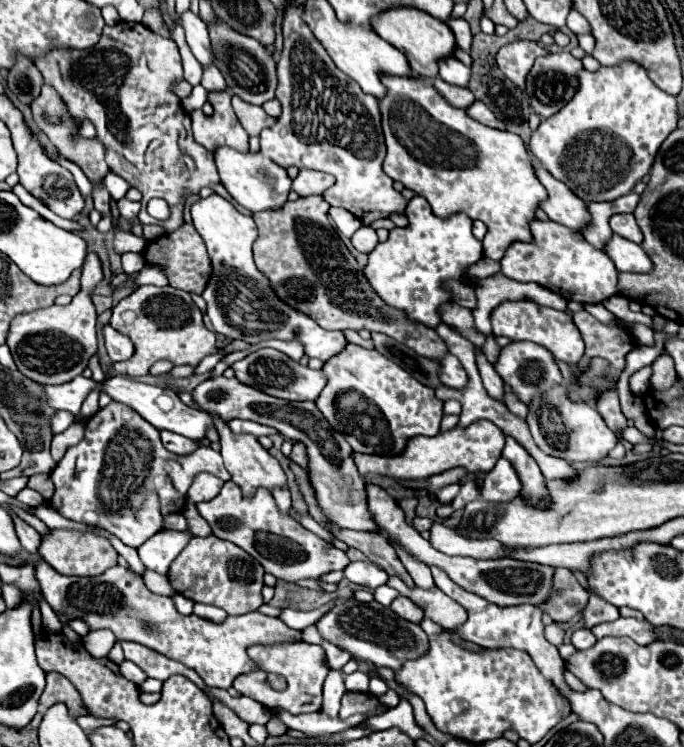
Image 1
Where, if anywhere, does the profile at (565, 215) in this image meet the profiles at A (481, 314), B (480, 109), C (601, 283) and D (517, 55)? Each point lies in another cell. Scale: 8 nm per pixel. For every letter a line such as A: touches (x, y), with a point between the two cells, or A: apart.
A: apart
B: apart
C: touches (565, 225)
D: apart

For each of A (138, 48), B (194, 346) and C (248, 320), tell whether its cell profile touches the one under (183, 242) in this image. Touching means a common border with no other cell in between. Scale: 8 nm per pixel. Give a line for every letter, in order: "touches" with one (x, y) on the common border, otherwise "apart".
A: touches (176, 229)
B: touches (179, 288)
C: touches (207, 253)

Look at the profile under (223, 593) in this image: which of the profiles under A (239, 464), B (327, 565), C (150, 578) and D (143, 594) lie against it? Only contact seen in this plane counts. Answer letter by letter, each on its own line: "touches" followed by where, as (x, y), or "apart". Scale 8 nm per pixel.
A: apart
B: touches (241, 549)
C: touches (170, 584)
D: touches (242, 613)

